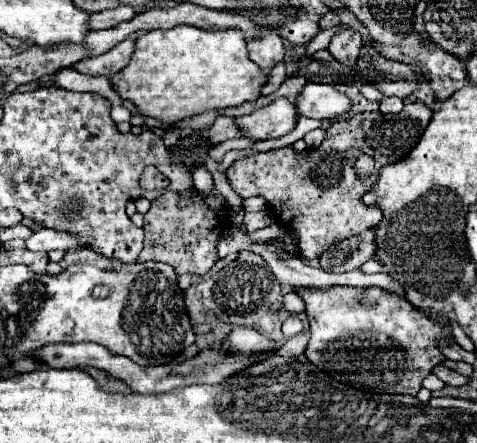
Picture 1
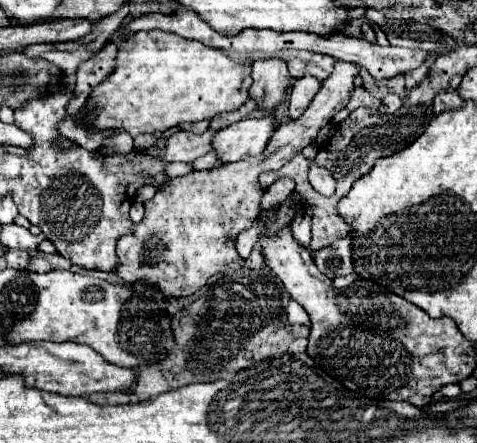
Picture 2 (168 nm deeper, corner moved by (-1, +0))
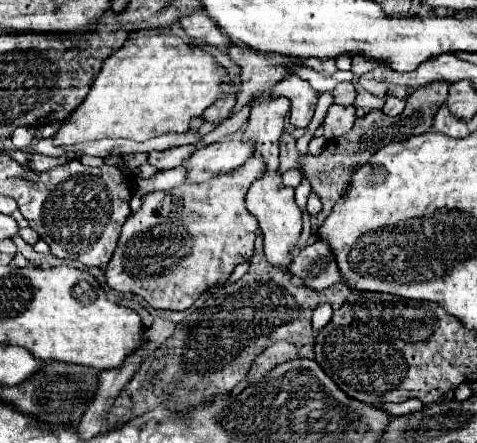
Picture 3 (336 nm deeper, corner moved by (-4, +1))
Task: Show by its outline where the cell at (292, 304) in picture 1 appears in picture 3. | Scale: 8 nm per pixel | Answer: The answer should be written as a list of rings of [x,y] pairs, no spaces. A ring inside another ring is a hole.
[[[326,299],[324,303],[320,303],[320,305],[312,311],[312,325],[314,325],[314,329],[316,329],[316,331],[322,329],[322,327],[330,321],[330,317],[332,317],[332,305],[330,305],[330,301]]]

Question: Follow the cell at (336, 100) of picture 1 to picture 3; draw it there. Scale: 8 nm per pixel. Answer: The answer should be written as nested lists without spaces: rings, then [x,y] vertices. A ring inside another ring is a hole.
[[[290,75],[282,79],[282,83],[276,83],[272,87],[274,97],[290,97],[290,123],[296,127],[306,127],[314,115],[314,107],[318,103],[318,91],[312,89],[312,85],[298,75]]]

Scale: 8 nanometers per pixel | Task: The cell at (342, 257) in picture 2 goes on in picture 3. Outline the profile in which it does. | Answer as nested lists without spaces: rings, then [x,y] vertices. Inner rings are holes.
[[[314,241],[312,245],[300,249],[290,273],[298,279],[298,283],[316,291],[342,281],[338,263],[334,261],[334,253],[326,241]]]

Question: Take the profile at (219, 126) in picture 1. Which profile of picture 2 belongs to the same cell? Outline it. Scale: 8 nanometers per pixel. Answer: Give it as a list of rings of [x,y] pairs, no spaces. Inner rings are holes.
[[[207,130],[203,134],[193,134],[193,132],[177,132],[173,134],[163,148],[149,148],[145,154],[153,154],[165,162],[193,162],[199,156],[205,156],[211,152],[211,138],[215,136],[213,130]]]

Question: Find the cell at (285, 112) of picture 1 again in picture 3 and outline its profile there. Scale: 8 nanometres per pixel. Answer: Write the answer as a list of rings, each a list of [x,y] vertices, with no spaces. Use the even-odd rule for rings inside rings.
[[[228,139],[204,145],[192,153],[190,161],[184,163],[184,167],[188,169],[186,181],[208,181],[214,175],[230,173],[236,167],[240,167],[246,159],[250,159],[250,155],[254,155],[254,149],[256,143],[252,139]]]

